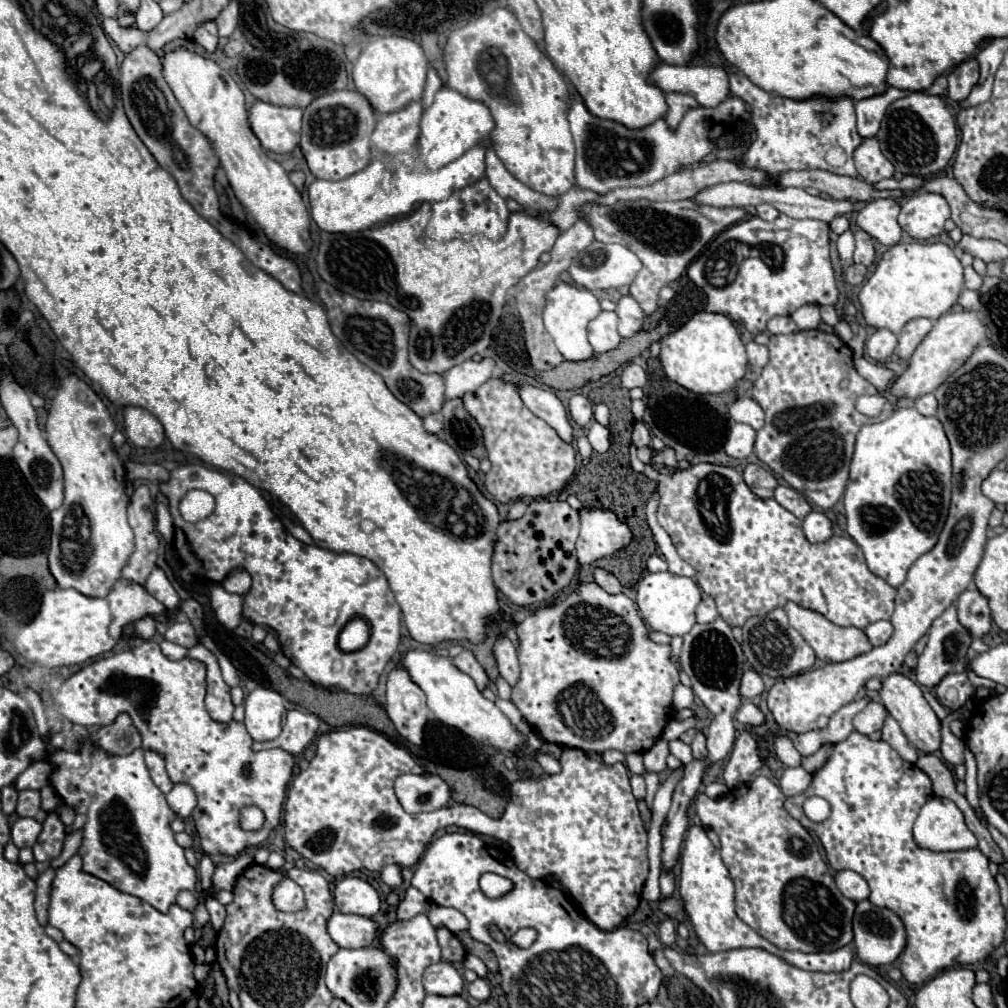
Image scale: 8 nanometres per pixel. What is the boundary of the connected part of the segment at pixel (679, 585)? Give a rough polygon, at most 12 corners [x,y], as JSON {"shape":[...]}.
{"shape":[[647,573],[637,587],[645,625],[685,635],[703,599],[699,585]]}

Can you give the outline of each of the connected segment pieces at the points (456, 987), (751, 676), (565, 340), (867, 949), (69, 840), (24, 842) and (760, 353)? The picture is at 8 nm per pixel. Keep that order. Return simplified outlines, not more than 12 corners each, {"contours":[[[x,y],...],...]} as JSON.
{"contours":[[[451,963],[425,969],[423,985],[433,995],[461,995],[465,981]],[[749,669],[741,679],[741,697],[761,695],[765,685],[757,671]],[[557,283],[543,311],[567,361],[593,357],[587,323],[599,313],[583,287]],[[859,901],[853,917],[857,957],[893,963],[905,927],[891,909]],[[73,831],[63,841],[63,851],[51,867],[65,865],[81,845],[81,831]],[[19,817],[11,825],[11,841],[23,849],[33,847],[41,823]],[[747,343],[749,365],[765,367],[769,363],[769,349]]]}

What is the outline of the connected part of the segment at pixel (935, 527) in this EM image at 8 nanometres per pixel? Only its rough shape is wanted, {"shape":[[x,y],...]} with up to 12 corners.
{"shape":[[901,407],[857,433],[847,533],[899,587],[947,519],[951,449]]}

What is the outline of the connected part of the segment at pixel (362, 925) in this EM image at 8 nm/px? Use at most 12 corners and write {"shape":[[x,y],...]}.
{"shape":[[333,913],[329,935],[339,947],[369,947],[377,923]]}

